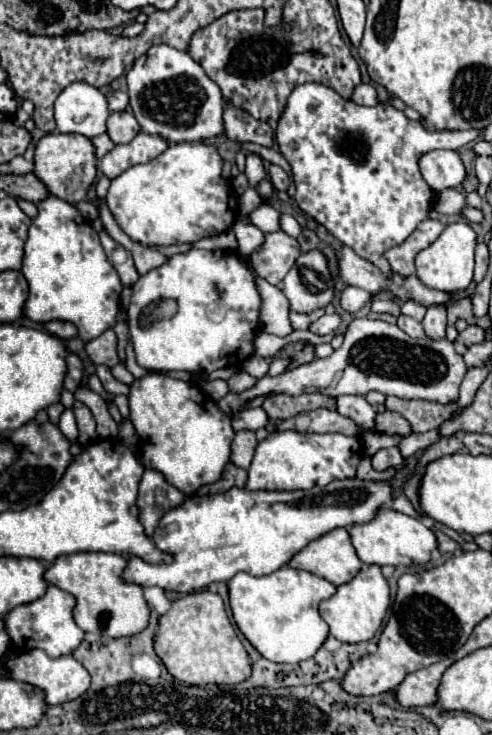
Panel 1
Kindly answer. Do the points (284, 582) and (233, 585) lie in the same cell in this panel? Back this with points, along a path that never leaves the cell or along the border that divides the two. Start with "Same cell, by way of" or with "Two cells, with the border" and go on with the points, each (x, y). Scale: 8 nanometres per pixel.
Same cell, by way of (256, 588)

